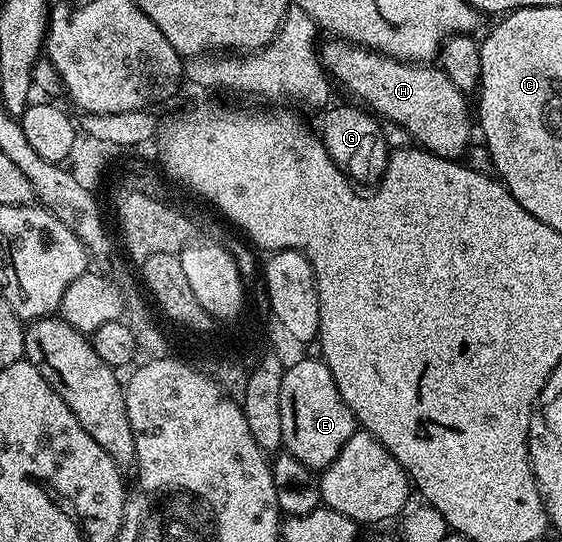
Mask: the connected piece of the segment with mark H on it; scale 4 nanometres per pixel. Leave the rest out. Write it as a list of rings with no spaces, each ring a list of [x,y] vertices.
[[[341,39],[323,40],[320,60],[335,82],[338,80],[352,96],[359,97],[354,99],[373,110],[379,118],[387,117],[387,122],[406,128],[413,140],[429,153],[458,159],[469,147],[472,109],[466,106],[467,94],[460,92],[456,83],[448,79],[445,69],[430,63],[397,61]]]

